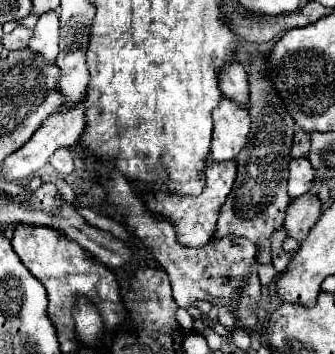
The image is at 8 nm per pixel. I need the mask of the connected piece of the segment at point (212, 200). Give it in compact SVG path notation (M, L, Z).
M208 160L206 162L206 188L200 196L196 196L196 198L190 198L190 196L188 198L178 198L178 196L172 196L172 194L164 192L164 188L152 188L148 192L146 204L152 212L158 212L162 216L172 218L172 222L176 224L176 236L178 236L180 244L184 244L184 246L202 246L214 236L216 220L218 220L218 214L220 214L220 208L222 208L226 196L232 190L234 176L236 176L234 160L220 162L220 164L214 164L214 160Z

